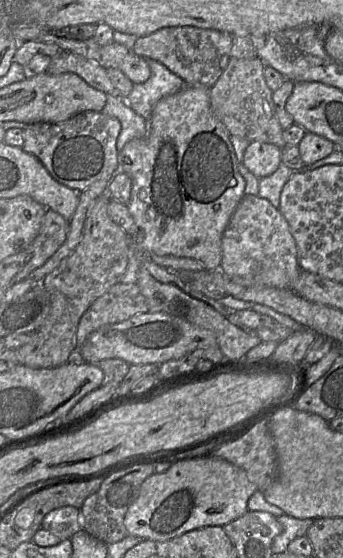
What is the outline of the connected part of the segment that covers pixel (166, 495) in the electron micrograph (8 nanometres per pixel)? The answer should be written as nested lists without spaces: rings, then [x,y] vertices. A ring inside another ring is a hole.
[[[214,456],[182,458],[171,464],[167,471],[154,473],[144,480],[137,499],[126,512],[124,525],[128,536],[152,541],[169,540],[185,532],[206,526],[224,526],[249,510],[247,502],[256,491],[257,486],[248,479],[244,469],[222,458]]]

